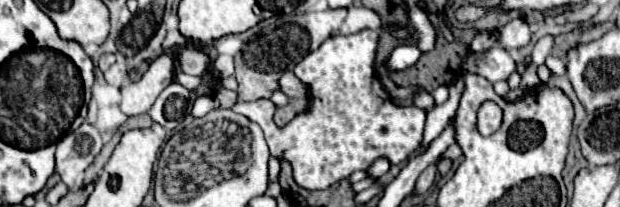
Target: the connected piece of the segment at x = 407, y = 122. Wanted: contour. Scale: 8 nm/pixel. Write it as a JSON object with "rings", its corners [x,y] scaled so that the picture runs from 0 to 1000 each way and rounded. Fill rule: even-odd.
{"rings":[[[582,145],[566,174],[537,174],[527,184],[518,232],[495,261],[479,319],[479,377],[498,425],[498,522],[479,551],[456,618],[440,589],[444,502],[437,483],[411,483],[411,493],[382,493],[376,512],[379,541],[395,551],[402,580],[415,589],[427,638],[437,754],[450,773],[463,773],[473,812],[473,860],[487,908],[500,923],[524,918],[534,889],[560,860],[576,821],[592,821],[608,763],[624,763],[631,792],[644,792],[656,773],[669,715],[676,715],[682,676],[682,599],[685,541],[673,512],[644,512],[634,493],[618,425],[608,348],[605,348],[605,251],[608,251],[611,155]]]}

